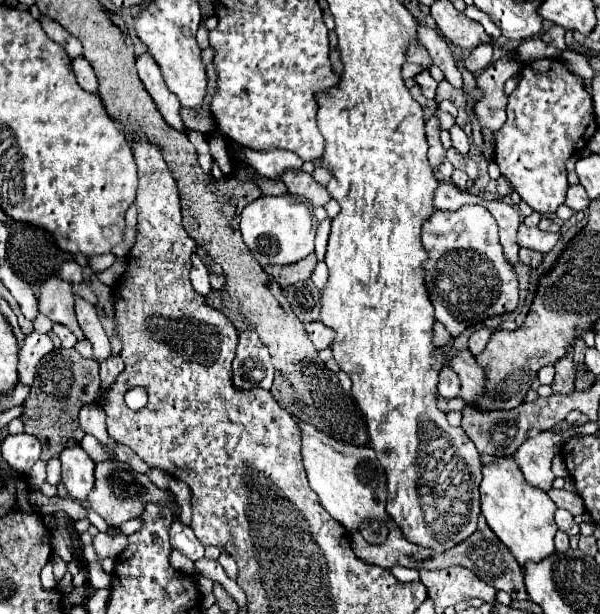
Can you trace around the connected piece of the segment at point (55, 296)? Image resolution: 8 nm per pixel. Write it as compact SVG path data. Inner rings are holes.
M53 276L49 278L39 292L38 310L47 316L51 322L59 322L63 326L67 326L79 340L83 340L83 332L77 324L75 318L75 310L73 310L73 290L71 290L71 282ZM53 282L53 284L47 284Z

